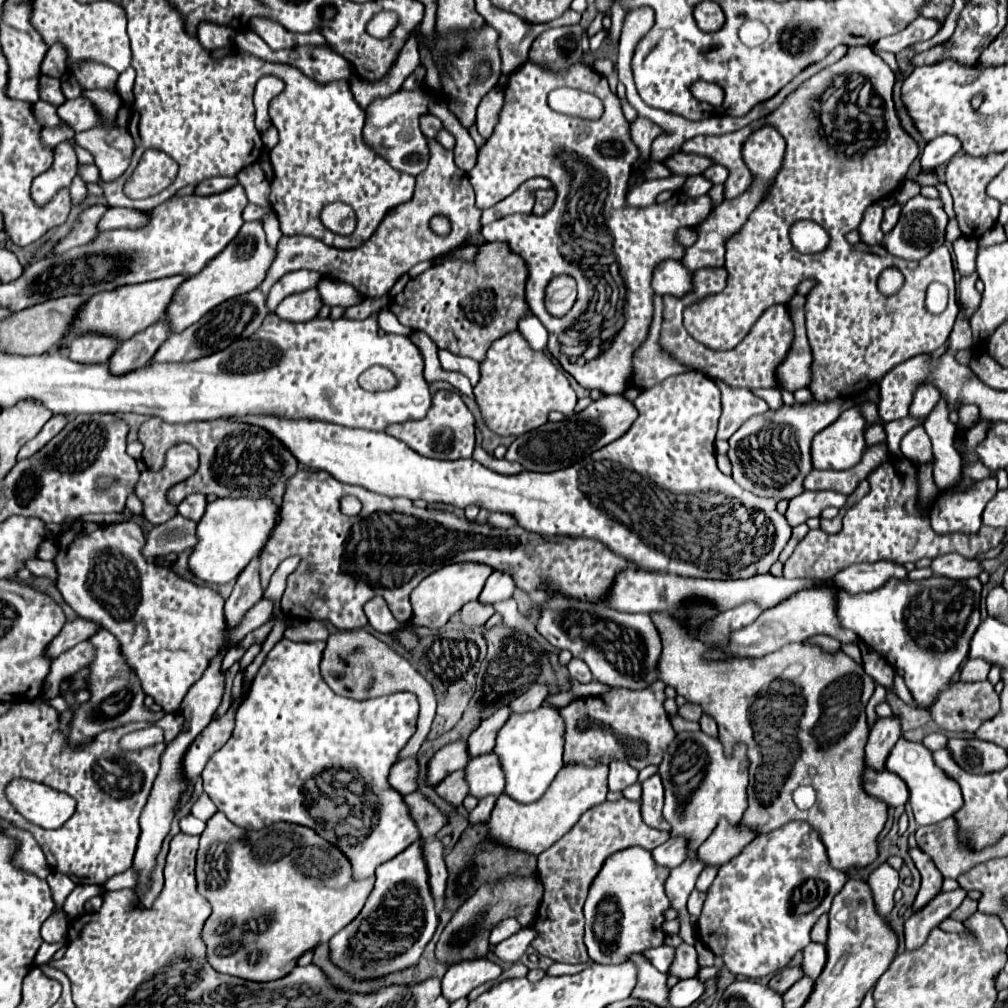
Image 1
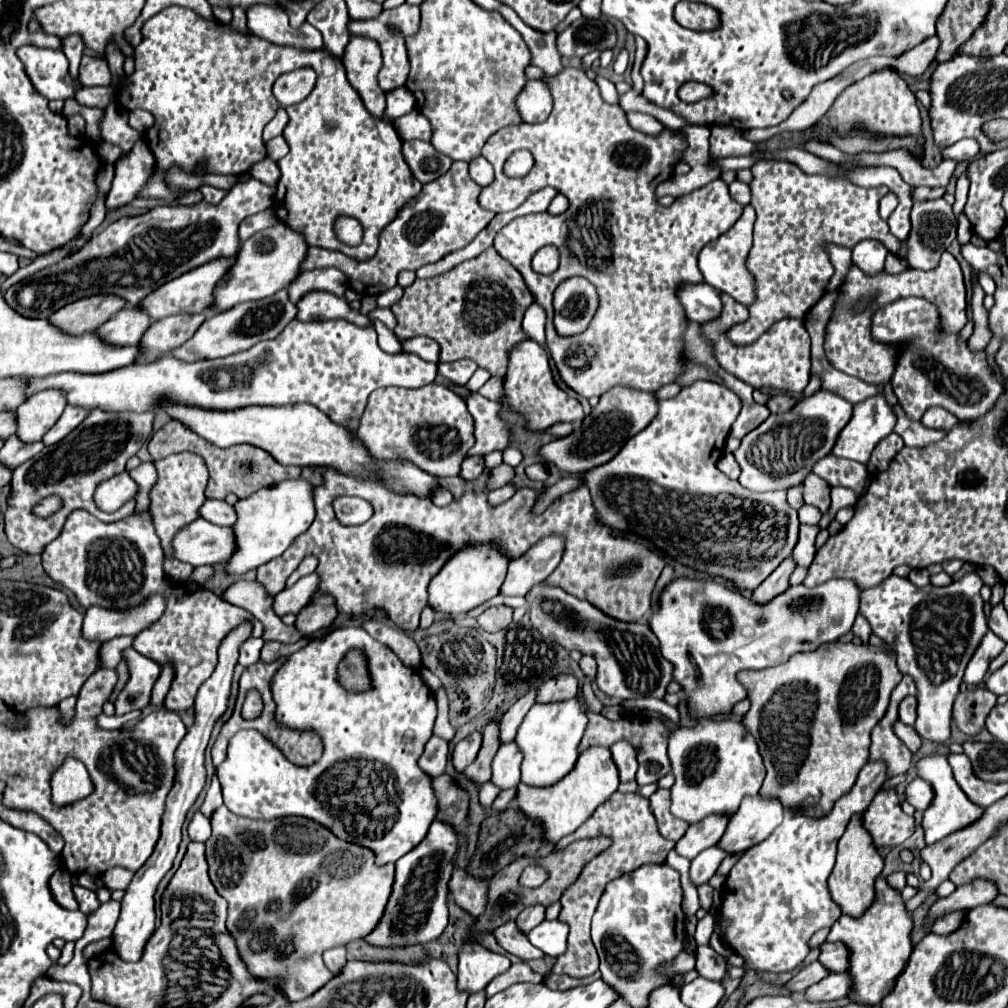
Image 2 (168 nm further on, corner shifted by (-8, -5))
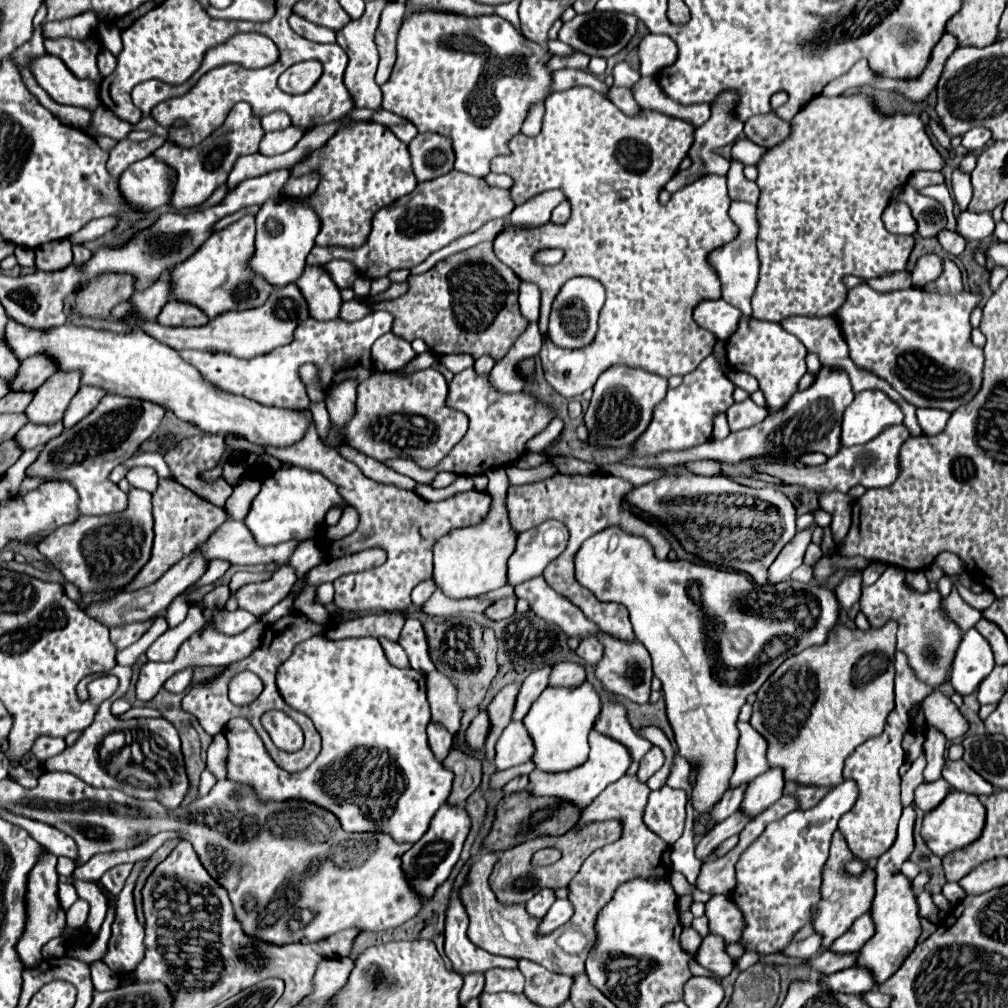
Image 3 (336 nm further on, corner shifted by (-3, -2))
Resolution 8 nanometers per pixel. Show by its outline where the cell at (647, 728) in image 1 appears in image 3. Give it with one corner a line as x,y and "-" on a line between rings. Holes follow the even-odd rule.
652,748
642,760
640,760
640,768
638,768
638,780
646,782
652,774
656,774
664,764
664,754
660,748

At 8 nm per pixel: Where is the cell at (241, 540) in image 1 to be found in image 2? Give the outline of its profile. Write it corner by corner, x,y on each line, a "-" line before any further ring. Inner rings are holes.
305,479
297,481
281,481
273,487
259,489
255,495
247,499
239,499
233,509
237,513
237,521
231,525
235,533
235,551
229,561
225,561
225,573
227,575
243,575
251,569
257,569
259,565
279,557
293,541
299,537
307,527
311,525
315,517
313,497
311,497
313,485

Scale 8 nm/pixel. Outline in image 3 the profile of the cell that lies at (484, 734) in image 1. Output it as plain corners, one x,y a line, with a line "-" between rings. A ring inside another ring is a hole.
546,666
542,670
536,670
532,672
524,682
522,682
522,688
520,688
520,694
516,698
516,708
514,708
514,720
522,720
530,706
534,704
534,700
542,694
542,690
548,686
548,678
550,678
550,670
552,666

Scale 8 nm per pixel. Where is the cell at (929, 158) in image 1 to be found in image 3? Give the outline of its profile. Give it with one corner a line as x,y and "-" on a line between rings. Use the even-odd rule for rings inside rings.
976,126
962,136
962,146
966,146
970,152
976,152
976,150
982,150
990,138
992,138
992,132
988,128

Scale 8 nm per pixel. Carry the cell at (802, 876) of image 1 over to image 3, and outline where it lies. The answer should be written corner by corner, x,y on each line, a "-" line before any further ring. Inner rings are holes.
846,780
818,806
810,810
796,810
776,822
770,822
740,856
736,864
738,884
732,898
746,918
746,928
740,942
748,950
758,950
762,956
776,954
788,946
794,932
810,922
812,906
820,900
820,876
824,862
828,860
832,832
838,828
842,814
854,806
856,798
856,784

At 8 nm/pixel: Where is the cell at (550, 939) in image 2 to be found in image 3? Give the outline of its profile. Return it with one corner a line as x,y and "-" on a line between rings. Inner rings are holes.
556,900
554,906
548,910
548,914
542,918
540,932
542,934
550,934
558,926
566,924
572,918
572,914
574,914
574,908
572,908
570,900

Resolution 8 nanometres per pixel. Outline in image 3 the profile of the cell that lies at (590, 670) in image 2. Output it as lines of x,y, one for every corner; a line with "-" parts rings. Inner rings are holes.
586,636
586,640
578,646
578,656
582,656
588,664
596,664
602,658
602,642
596,636

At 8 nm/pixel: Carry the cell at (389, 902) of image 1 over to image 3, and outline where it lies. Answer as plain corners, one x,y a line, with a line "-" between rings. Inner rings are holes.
442,804
438,812
434,814
428,832
402,856
402,868
406,872
408,882
424,896
432,896
434,890
450,876
454,864
460,858
460,850
464,846
464,840
470,830
470,818
468,812
460,806
452,804

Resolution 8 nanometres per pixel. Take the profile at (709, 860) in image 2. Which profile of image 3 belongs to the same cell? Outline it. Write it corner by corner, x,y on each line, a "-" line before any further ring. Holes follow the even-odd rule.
740,810
734,812
734,816
728,816
724,822
720,822
718,826
714,826
706,836
702,836
700,844
696,846
696,856
704,862
716,846
720,846
720,844
722,844
724,840
728,840
730,836
740,834
742,828
744,828
748,822
750,822
750,818
746,818
744,812
740,812

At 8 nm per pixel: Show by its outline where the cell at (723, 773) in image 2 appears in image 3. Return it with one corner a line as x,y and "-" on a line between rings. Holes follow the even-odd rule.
738,722
740,742
736,750
736,770
730,778
730,786
740,786
752,782
758,774
768,770
766,750
768,744
762,734
758,734
748,722

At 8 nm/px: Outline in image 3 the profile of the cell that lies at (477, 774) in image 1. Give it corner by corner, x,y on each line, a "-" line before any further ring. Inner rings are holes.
512,720
496,742
496,758
494,758
496,768
506,770
524,764
532,760
532,754
534,754
534,742
530,740
526,726
522,722

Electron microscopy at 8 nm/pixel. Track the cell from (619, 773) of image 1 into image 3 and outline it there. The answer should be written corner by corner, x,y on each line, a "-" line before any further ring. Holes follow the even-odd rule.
612,700
604,702
600,718
596,720
594,728
598,732
606,734
606,736
612,736
620,744
624,744
630,750
634,762
640,762
642,756
652,748
652,742
644,740
642,736
638,736
634,732
634,728
628,722
626,708
622,704
618,704
618,702
612,702

